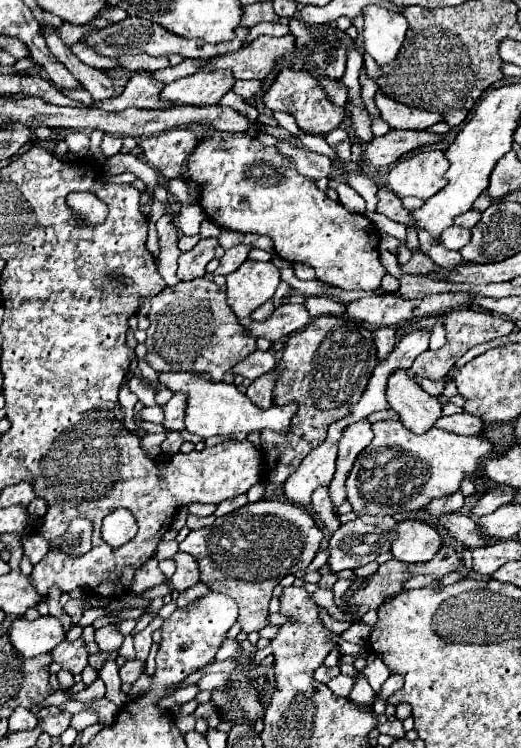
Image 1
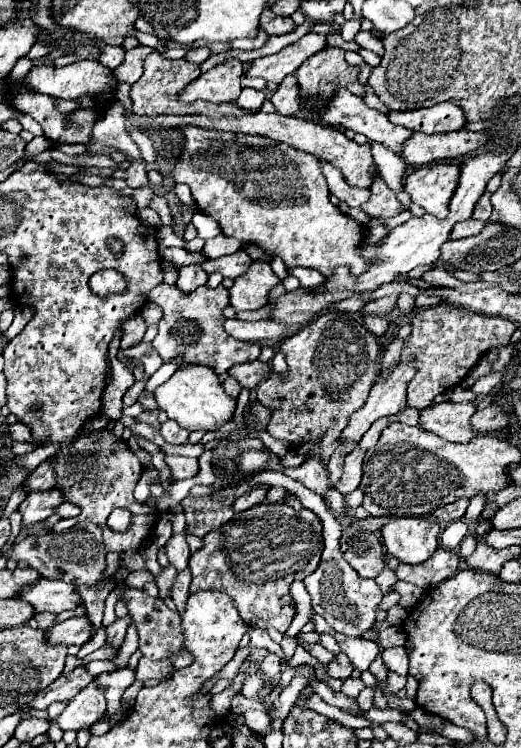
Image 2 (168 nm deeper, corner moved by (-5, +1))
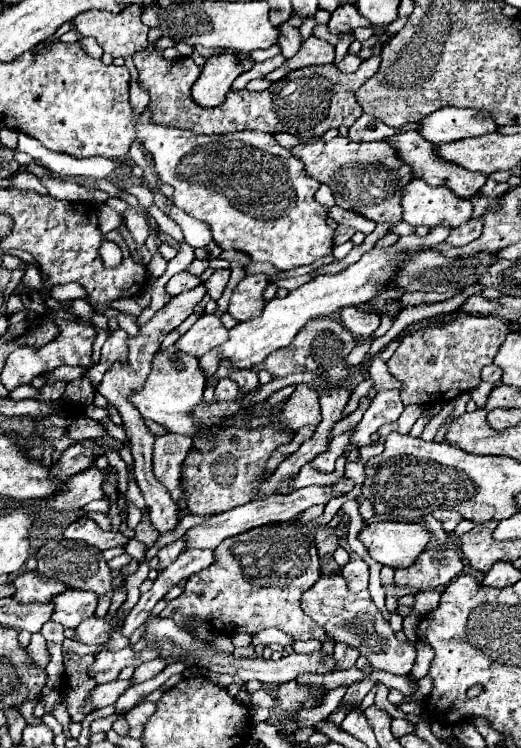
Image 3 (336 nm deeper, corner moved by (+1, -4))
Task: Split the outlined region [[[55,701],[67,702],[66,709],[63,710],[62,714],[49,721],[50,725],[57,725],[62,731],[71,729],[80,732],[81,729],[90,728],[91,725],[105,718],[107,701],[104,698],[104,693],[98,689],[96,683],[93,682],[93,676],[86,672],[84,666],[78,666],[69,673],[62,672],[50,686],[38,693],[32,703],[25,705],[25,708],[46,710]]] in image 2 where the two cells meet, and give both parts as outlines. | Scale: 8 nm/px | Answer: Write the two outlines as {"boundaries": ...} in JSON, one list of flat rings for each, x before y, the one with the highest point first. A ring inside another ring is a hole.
{"boundaries":[[[78,666,69,673,62,672,50,686,38,693,32,703,25,705,25,708,46,710,55,701,70,701,92,682,93,676,86,672,84,666]],[[89,683,79,691,75,697,67,701,66,709,61,715,49,721,50,725,57,725,62,731,80,732,90,728,97,721,105,718,107,701,104,693,98,689,96,683]]]}

